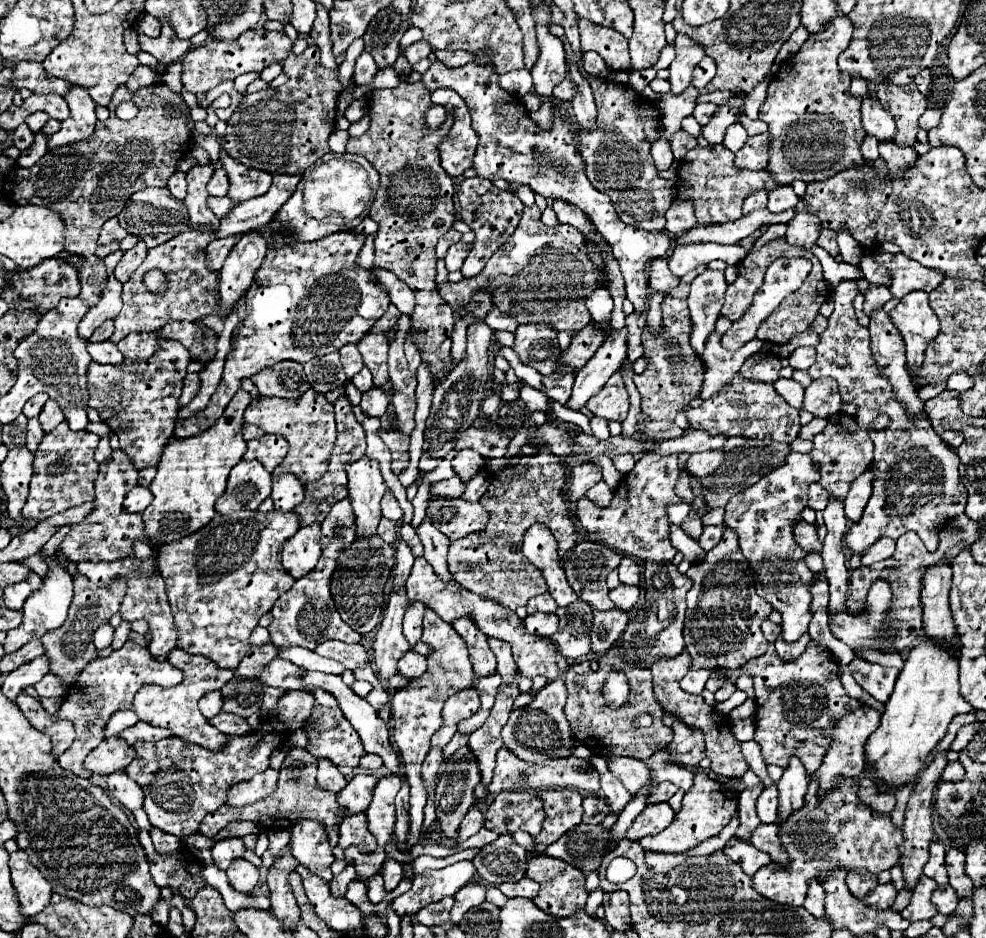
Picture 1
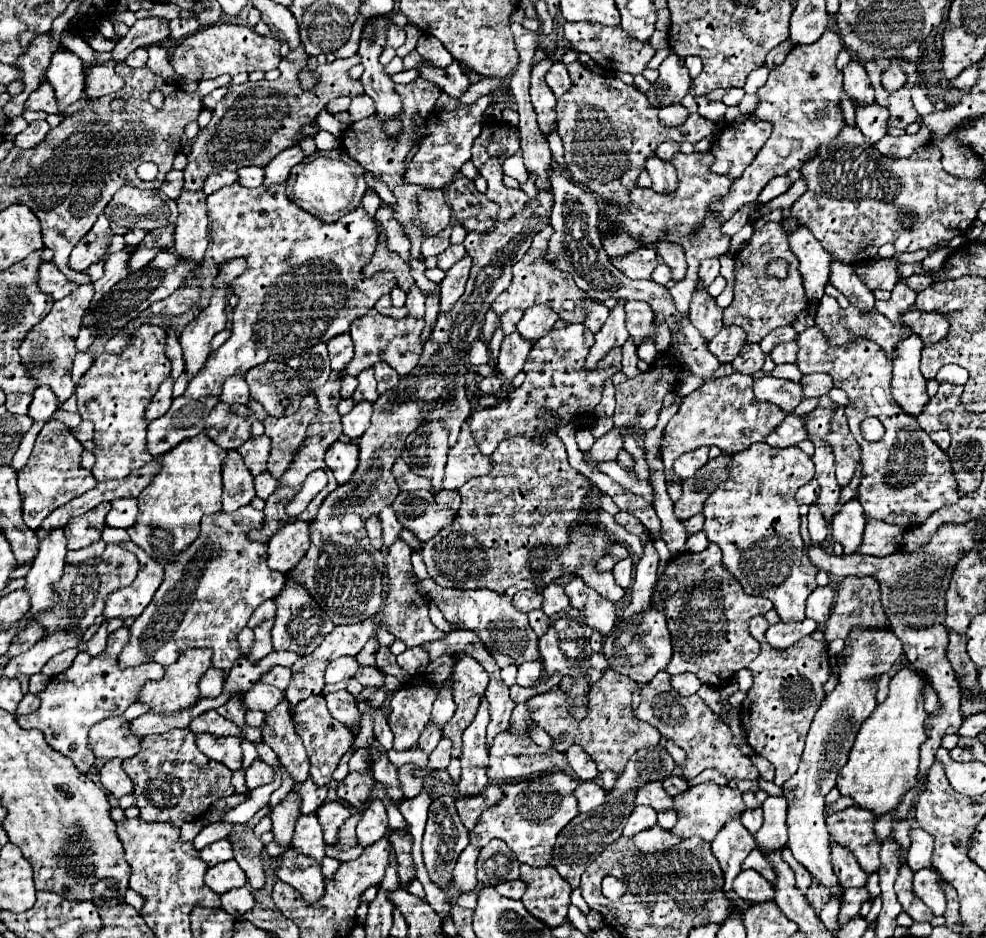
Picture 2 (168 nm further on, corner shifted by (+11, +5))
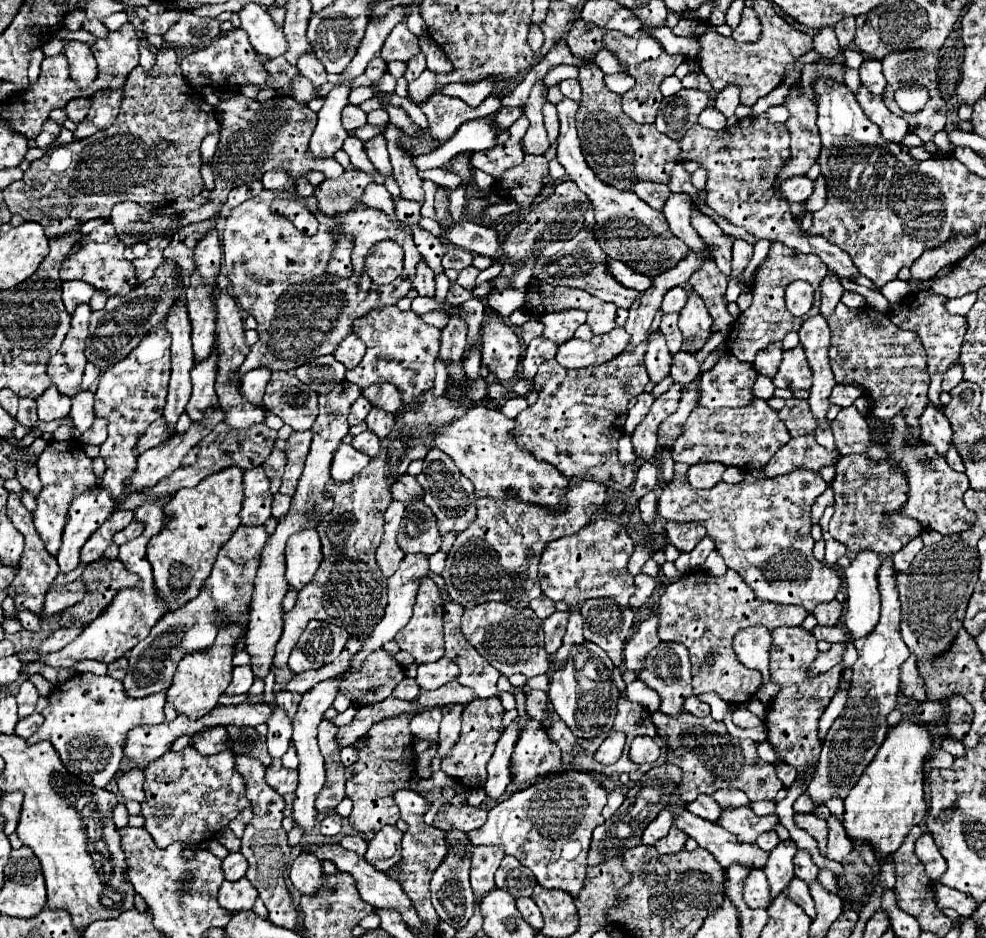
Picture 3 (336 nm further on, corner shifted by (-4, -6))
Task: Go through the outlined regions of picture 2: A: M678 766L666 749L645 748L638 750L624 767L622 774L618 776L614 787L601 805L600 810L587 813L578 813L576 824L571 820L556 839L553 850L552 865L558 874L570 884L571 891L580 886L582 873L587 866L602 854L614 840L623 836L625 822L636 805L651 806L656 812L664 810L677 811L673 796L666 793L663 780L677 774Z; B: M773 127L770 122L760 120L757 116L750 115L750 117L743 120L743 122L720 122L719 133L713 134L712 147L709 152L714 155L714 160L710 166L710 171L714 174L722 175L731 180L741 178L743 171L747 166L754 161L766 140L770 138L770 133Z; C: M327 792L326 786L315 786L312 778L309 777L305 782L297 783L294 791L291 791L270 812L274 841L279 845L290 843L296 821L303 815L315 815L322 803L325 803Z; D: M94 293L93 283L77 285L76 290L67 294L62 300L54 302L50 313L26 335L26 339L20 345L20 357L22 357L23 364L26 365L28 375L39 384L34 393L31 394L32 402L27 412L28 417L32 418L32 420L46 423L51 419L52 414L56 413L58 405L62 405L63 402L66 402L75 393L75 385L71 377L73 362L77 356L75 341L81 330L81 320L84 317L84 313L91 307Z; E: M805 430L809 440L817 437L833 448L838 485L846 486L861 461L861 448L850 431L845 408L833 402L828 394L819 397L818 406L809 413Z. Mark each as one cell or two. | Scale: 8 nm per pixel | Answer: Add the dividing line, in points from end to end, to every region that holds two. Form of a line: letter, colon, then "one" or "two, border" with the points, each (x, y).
A: two, border (662, 781), (655, 780), (646, 783), (635, 794), (634, 798), (637, 804)
B: one
C: two, border (293, 791), (300, 798), (300, 813), (302, 815)
D: two, border (39, 385), (46, 384), (59, 403)
E: one

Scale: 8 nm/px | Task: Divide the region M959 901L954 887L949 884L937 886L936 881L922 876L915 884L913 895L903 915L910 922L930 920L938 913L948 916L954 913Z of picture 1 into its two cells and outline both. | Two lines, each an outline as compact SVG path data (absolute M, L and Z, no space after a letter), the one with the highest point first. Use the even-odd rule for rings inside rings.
M926 876L920 877L919 882L915 884L910 902L903 912L908 921L930 920L938 914L937 908L932 903L932 893L936 887L938 887L937 883L933 879Z
M949 884L936 887L932 893L932 903L937 908L938 913L943 915L948 916L954 913L959 901L958 893Z

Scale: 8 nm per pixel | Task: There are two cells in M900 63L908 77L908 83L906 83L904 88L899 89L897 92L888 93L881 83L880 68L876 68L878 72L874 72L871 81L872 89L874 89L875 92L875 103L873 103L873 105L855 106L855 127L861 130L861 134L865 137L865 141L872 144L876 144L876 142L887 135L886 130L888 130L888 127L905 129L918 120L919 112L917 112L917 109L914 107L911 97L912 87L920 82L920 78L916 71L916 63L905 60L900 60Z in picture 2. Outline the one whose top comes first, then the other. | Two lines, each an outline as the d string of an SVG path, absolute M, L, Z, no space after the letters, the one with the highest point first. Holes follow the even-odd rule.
M900 60L900 63L908 77L904 88L888 93L881 83L880 68L876 68L878 72L874 72L871 84L875 92L875 103L889 110L888 126L905 129L918 120L919 112L914 107L911 89L919 84L920 78L917 75L916 63L905 60Z
M879 104L855 106L855 127L861 130L865 141L872 144L886 136L888 130L889 110Z

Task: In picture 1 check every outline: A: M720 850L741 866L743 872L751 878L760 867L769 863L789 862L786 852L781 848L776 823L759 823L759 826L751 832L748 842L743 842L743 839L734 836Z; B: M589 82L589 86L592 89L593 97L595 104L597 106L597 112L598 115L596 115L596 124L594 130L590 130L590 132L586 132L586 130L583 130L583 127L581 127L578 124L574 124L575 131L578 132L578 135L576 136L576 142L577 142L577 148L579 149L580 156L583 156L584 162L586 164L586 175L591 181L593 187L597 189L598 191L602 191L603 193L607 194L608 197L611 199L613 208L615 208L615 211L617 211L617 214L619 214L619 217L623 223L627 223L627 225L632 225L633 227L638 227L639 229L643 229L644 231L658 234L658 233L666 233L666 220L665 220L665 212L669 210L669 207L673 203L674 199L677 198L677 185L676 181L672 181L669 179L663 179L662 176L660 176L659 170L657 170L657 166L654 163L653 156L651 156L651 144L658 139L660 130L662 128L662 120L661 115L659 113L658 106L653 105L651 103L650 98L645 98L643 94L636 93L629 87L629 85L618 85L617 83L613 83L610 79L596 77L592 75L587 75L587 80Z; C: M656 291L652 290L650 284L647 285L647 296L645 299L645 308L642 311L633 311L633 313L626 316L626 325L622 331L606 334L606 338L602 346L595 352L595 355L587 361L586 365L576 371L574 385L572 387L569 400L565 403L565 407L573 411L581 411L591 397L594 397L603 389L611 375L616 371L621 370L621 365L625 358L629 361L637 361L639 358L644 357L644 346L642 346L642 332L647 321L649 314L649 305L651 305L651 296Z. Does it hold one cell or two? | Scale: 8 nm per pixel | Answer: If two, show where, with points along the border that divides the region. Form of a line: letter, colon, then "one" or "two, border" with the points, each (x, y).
A: two, border (749, 840), (755, 847), (764, 851), (773, 861)
B: one
C: two, border (624, 327), (625, 342), (627, 357)

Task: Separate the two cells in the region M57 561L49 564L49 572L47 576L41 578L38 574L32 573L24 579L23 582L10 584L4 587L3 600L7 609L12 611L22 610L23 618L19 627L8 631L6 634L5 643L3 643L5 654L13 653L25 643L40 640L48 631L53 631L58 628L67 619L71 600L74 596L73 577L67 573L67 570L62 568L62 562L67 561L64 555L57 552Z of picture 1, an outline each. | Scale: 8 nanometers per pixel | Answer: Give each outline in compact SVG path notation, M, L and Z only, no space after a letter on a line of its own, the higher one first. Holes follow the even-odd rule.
M57 552L56 558L57 561L49 564L49 572L43 578L42 587L38 591L31 593L26 599L22 607L23 618L19 627L7 632L7 638L3 643L5 654L17 651L29 641L40 640L48 631L55 630L66 621L71 600L73 600L74 596L73 577L67 573L67 570L62 568L61 563L67 561L64 555Z
M32 573L23 582L4 587L4 594L2 596L5 601L4 607L12 611L22 610L28 596L34 593L34 591L38 591L42 584L43 578L36 573Z

